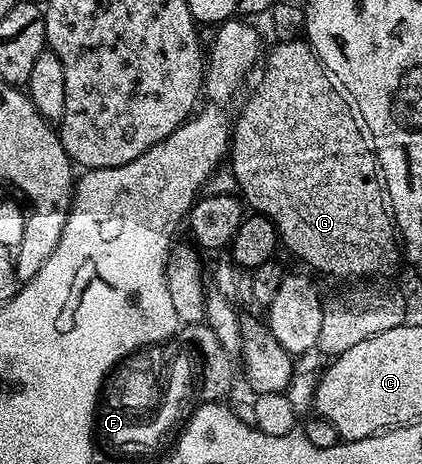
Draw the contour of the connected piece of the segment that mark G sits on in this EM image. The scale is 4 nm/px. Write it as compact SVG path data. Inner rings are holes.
M295 40L292 42L278 42L275 50L265 55L266 71L262 74L262 83L258 86L258 91L247 100L239 112L238 118L232 122L232 139L228 151L228 169L234 174L237 182L237 189L244 199L245 205L255 214L262 214L278 229L278 237L281 245L286 246L303 262L311 271L319 270L322 274L327 274L330 278L366 278L362 280L378 280L381 274L390 274L400 262L400 238L396 233L394 219L390 212L388 199L384 193L384 183L382 175L378 169L378 160L374 156L371 143L352 109L345 93L336 85L330 77L322 62L316 56L316 52L305 40Z

